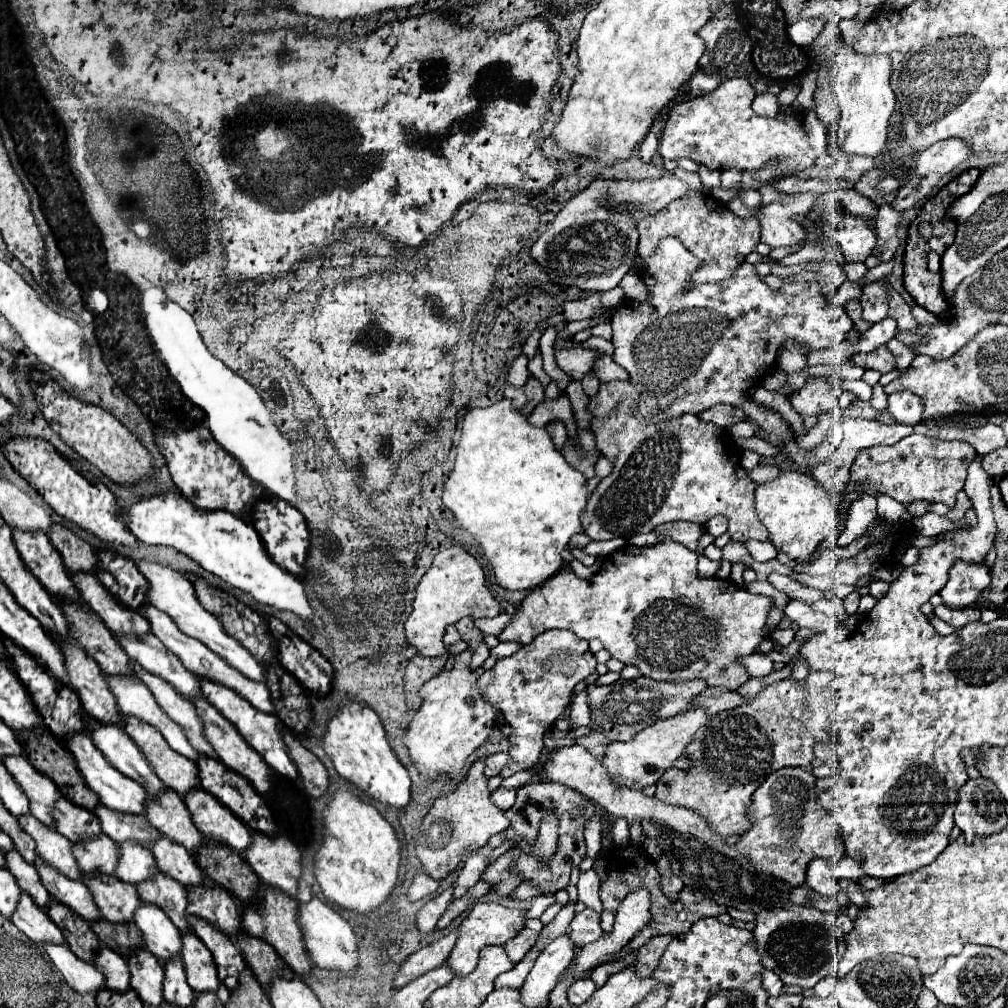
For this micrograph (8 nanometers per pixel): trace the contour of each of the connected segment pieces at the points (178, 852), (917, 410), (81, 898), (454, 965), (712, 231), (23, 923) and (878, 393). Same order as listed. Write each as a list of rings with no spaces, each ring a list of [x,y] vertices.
[[[161,836],[161,842],[155,842],[155,848],[151,848],[155,862],[159,866],[159,870],[171,878],[175,878],[177,882],[189,886],[197,886],[205,882],[203,872],[199,870],[199,866],[195,864],[193,856],[179,846],[177,842],[169,840],[167,836]]]
[[[901,390],[901,392],[895,392],[895,394],[889,396],[887,410],[901,424],[917,424],[917,422],[921,422],[923,400],[913,392]]]
[[[39,856],[35,858],[35,868],[41,876],[43,886],[49,890],[51,898],[67,904],[71,910],[75,910],[87,922],[93,922],[93,920],[101,918],[95,902],[93,902],[93,896],[83,882],[71,880],[65,874],[59,874],[51,866],[47,866]]]
[[[475,904],[473,910],[463,920],[463,924],[459,926],[459,938],[447,958],[447,966],[451,966],[451,970],[455,970],[455,976],[465,976],[465,974],[473,972],[483,946],[505,944],[507,940],[515,938],[523,926],[525,926],[525,912],[521,912],[521,910],[511,910],[511,908],[505,908],[499,904]]]
[[[687,194],[687,198],[679,198],[671,202],[665,210],[649,214],[637,222],[639,230],[639,256],[647,258],[653,254],[657,242],[661,238],[679,236],[679,240],[701,260],[701,268],[692,274],[692,284],[717,282],[735,274],[735,270],[743,264],[745,256],[759,244],[759,222],[755,218],[739,218],[727,210],[723,202],[704,194]]]
[[[25,892],[19,898],[19,904],[15,908],[15,914],[11,916],[11,922],[37,944],[45,944],[45,942],[63,944],[65,942],[61,930],[51,922],[47,912],[35,906],[33,898]]]
[[[881,384],[873,386],[873,396],[871,396],[869,404],[871,404],[875,410],[885,410],[885,406],[887,406],[887,394],[883,392],[883,386],[881,386]]]

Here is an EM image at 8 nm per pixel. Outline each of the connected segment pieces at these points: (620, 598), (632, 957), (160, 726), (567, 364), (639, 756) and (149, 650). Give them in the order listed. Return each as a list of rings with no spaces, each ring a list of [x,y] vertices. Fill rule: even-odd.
[[[665,540],[653,546],[637,548],[627,544],[615,550],[603,560],[601,570],[587,580],[577,578],[567,566],[563,566],[555,576],[551,576],[547,582],[525,596],[511,622],[497,638],[501,642],[529,644],[545,630],[567,628],[579,638],[599,638],[603,642],[603,648],[609,650],[613,658],[637,666],[643,676],[649,676],[653,680],[687,682],[701,678],[709,688],[737,690],[749,680],[749,674],[741,666],[739,658],[753,654],[755,646],[763,640],[763,626],[767,622],[773,600],[767,596],[751,594],[731,580],[699,578],[695,572],[697,558],[697,552],[689,550],[687,546]]]
[[[631,952],[631,954],[627,954],[627,956],[621,958],[621,960],[613,960],[613,962],[601,964],[601,966],[597,966],[597,968],[591,972],[591,980],[595,982],[597,988],[601,988],[611,974],[615,974],[615,972],[619,972],[619,970],[623,970],[623,968],[629,968],[635,960],[637,960],[637,952]]]
[[[107,678],[107,686],[111,686],[111,692],[115,694],[115,700],[119,702],[119,710],[123,710],[123,714],[129,714],[143,722],[149,722],[163,734],[163,738],[169,742],[169,746],[173,750],[177,750],[179,754],[197,762],[199,754],[187,742],[181,726],[175,724],[159,708],[151,690],[139,678]]]
[[[561,348],[555,350],[557,366],[573,380],[581,380],[594,367],[596,353],[583,348]]]
[[[687,710],[683,714],[677,714],[673,718],[667,720],[659,720],[653,726],[647,726],[645,730],[641,730],[631,742],[611,742],[607,746],[607,752],[603,756],[603,764],[607,766],[607,771],[611,773],[612,780],[616,786],[627,788],[645,788],[655,784],[665,770],[673,768],[689,768],[689,760],[687,760],[687,744],[691,742],[695,730],[703,724],[709,722],[711,716],[705,714],[705,710]],[[635,780],[643,780],[643,786]]]
[[[147,634],[143,642],[139,642],[139,638],[115,638],[115,640],[119,642],[119,646],[123,646],[123,650],[127,650],[131,660],[139,662],[151,674],[167,680],[181,696],[191,698],[193,694],[201,692],[195,674],[191,674],[181,664],[181,660],[163,646],[163,642],[157,636]]]

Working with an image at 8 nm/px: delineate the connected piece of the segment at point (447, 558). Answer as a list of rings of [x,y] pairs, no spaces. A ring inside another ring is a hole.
[[[451,546],[443,552],[439,552],[429,566],[429,570],[423,574],[413,600],[413,612],[405,622],[405,636],[407,644],[415,646],[419,656],[435,658],[445,654],[443,634],[449,624],[457,624],[461,618],[471,616],[477,618],[493,618],[501,612],[497,600],[491,596],[491,592],[485,586],[485,572],[481,564],[467,554],[461,546]]]

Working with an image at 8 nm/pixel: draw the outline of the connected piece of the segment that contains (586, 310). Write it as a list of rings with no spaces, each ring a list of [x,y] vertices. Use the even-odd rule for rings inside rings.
[[[591,292],[587,298],[573,300],[573,302],[565,302],[563,304],[563,318],[565,318],[565,322],[591,318],[597,312],[597,308],[601,306],[599,296],[601,296],[599,292]]]

